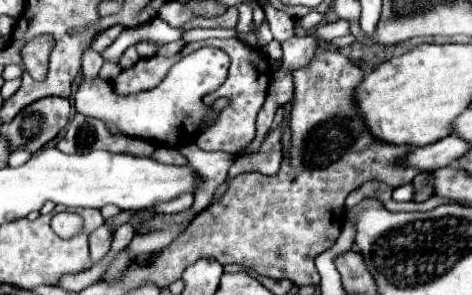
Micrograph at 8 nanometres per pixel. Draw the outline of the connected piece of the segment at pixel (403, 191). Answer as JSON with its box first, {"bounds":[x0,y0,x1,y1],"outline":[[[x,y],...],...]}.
{"bounds":[392,183,414,202],"outline":[[[411,183],[398,187],[392,192],[392,199],[397,202],[411,201],[414,195],[414,187]]]}

